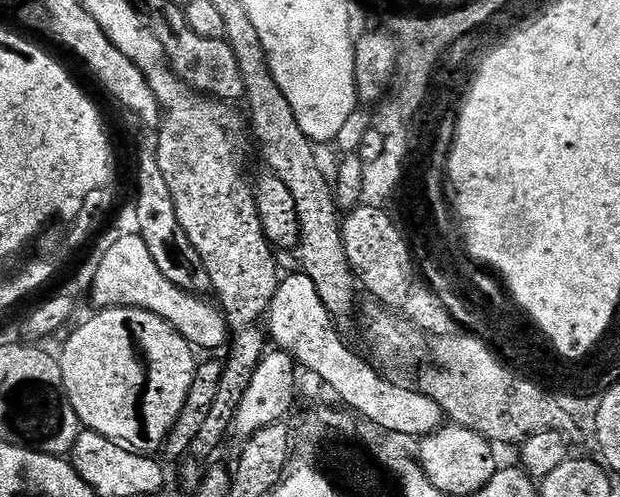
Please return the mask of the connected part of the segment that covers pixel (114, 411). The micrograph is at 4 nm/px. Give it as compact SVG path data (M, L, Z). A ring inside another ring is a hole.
M113 306L110 310L99 310L95 312L88 322L83 322L71 335L67 338L67 343L63 346L63 351L58 351L57 361L61 368L61 376L63 377L63 392L67 399L67 405L71 407L72 412L77 415L80 423L86 429L97 432L101 436L105 436L114 442L121 442L124 446L136 450L138 454L148 456L158 455L158 450L164 449L167 441L167 433L173 428L173 424L177 420L177 416L181 412L181 408L185 404L185 400L191 391L191 385L195 383L197 377L197 361L195 362L196 351L191 343L187 342L177 333L165 320L161 320L161 316L157 316L148 310L142 310L136 306Z

